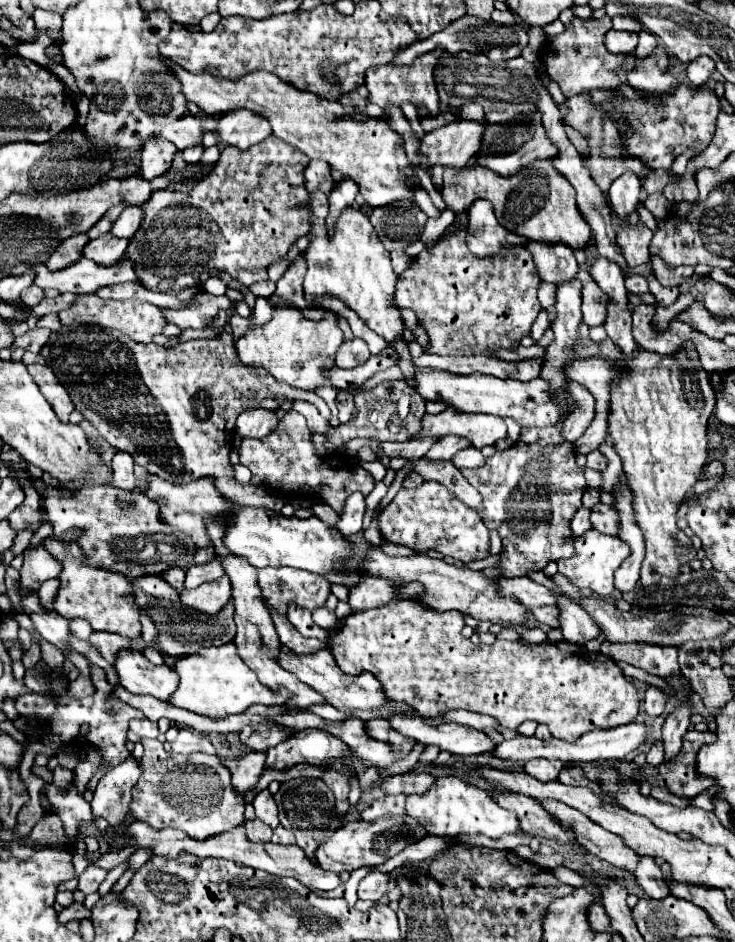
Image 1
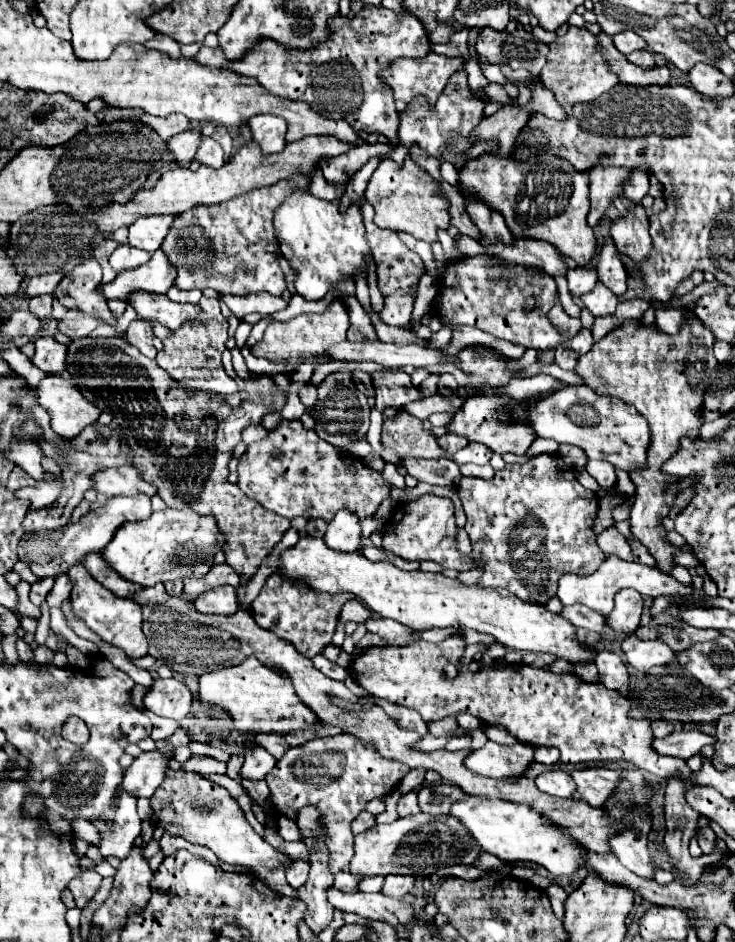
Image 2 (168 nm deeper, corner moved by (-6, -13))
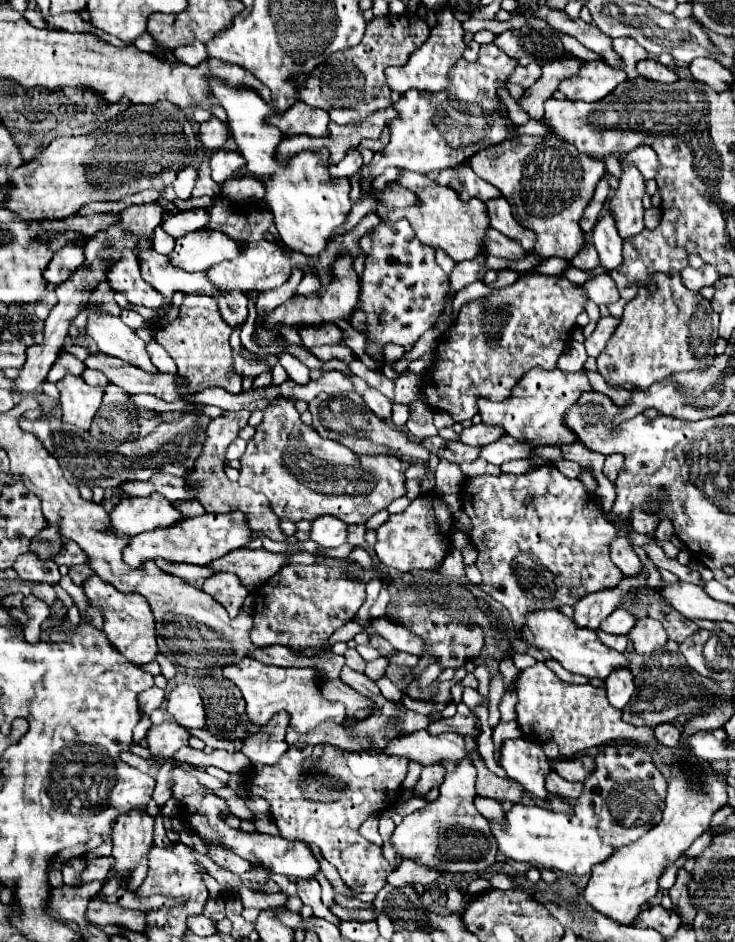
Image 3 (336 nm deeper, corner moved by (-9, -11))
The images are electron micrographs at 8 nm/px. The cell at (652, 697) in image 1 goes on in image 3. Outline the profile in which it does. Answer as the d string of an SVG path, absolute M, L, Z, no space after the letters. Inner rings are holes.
M658 724L654 728L654 734L656 734L656 740L668 748L674 748L680 740L680 730L674 724Z

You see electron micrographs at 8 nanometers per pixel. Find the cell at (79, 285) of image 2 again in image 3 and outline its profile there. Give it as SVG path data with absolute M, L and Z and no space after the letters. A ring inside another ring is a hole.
M90 306L84 308L88 312L88 334L98 344L100 352L118 356L150 374L158 374L158 368L150 362L146 352L146 344L136 336L132 328L128 328L120 318L110 314L100 314Z

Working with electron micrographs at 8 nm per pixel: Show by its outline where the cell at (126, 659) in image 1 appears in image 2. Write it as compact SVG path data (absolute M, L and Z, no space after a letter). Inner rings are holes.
M155 678L143 696L143 704L147 710L157 716L167 716L175 720L183 720L189 714L193 694L189 688L175 678Z

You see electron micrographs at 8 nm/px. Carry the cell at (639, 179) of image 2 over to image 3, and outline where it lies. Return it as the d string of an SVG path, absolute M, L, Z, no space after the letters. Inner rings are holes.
M638 146L636 150L628 152L628 160L632 160L632 164L636 164L636 168L642 172L644 180L650 180L656 176L658 172L658 156L650 146Z

